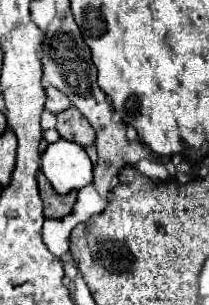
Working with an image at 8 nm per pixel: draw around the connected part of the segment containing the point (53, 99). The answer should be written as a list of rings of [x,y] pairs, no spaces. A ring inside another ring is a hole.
[[[47,87],[45,93],[47,93],[47,101],[45,101],[45,109],[47,109],[47,111],[59,113],[59,111],[65,111],[65,109],[71,107],[67,95],[59,93],[55,87]]]

